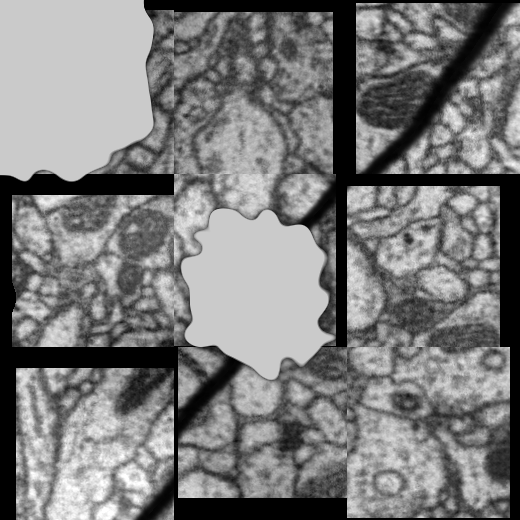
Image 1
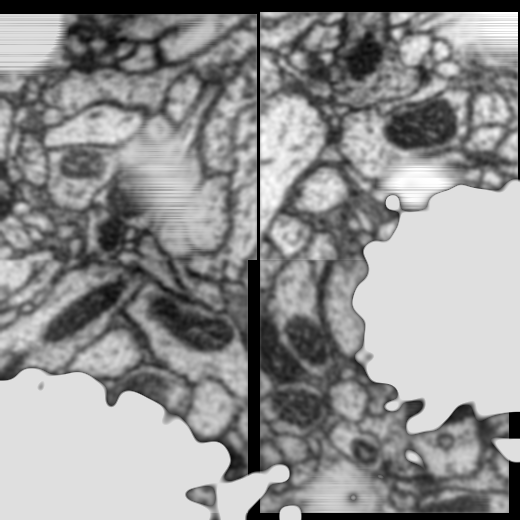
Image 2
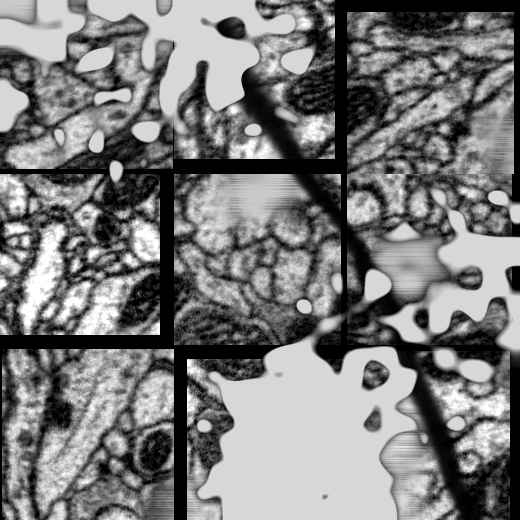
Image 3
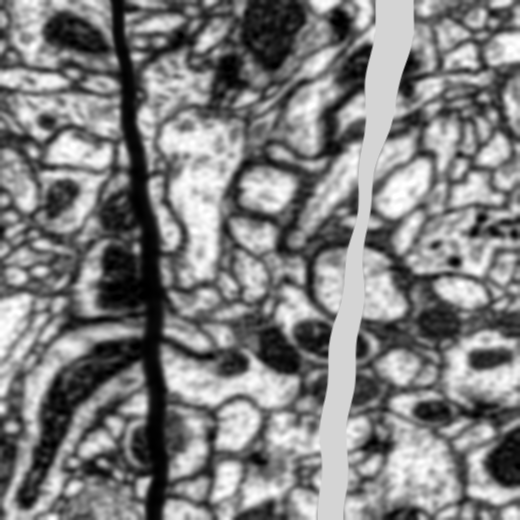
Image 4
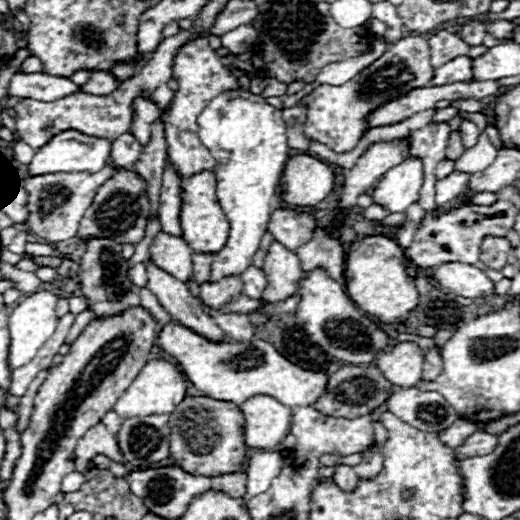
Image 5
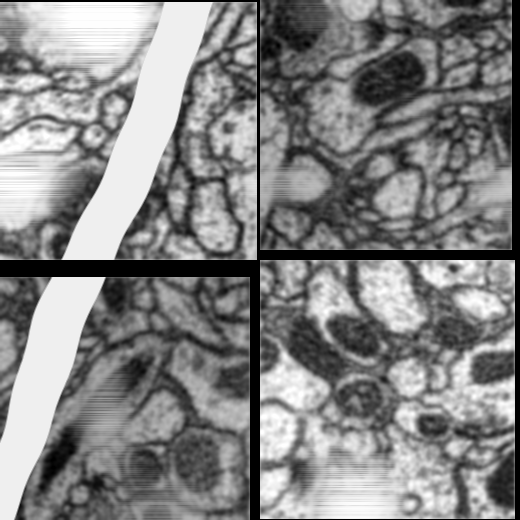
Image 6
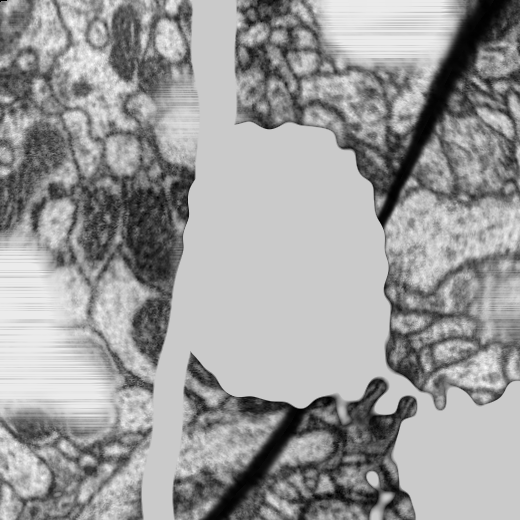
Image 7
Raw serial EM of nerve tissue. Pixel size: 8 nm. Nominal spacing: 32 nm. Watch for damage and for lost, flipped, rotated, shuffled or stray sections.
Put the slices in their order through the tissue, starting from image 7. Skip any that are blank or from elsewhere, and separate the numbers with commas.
7, 3, 1, 2, 6, 5, 4

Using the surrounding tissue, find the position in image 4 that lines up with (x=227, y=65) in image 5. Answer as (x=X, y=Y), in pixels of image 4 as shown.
(x=203, y=80)

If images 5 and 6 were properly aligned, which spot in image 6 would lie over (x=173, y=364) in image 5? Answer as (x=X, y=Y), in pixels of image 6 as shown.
(x=179, y=389)

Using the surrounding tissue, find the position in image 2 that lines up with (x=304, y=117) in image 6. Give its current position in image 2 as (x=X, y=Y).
(x=341, y=138)

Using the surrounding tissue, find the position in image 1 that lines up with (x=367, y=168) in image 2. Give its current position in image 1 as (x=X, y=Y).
(x=362, y=161)

